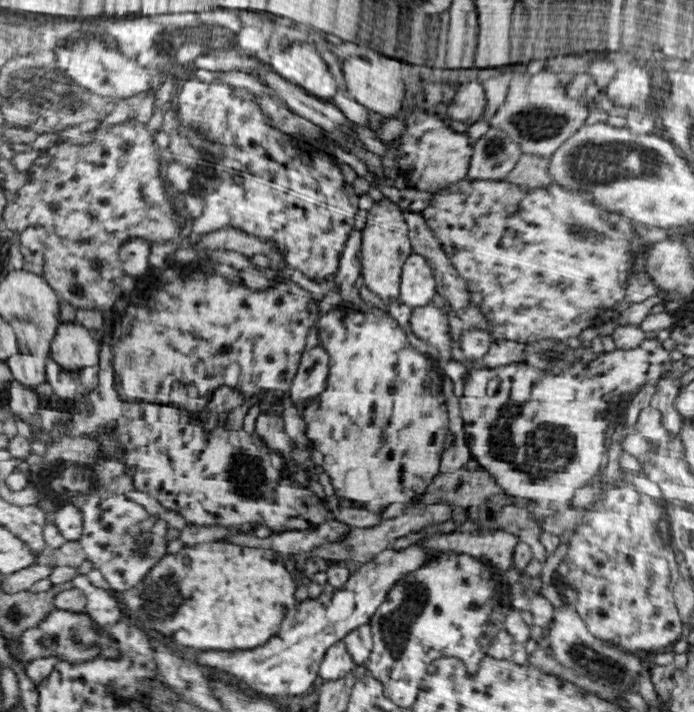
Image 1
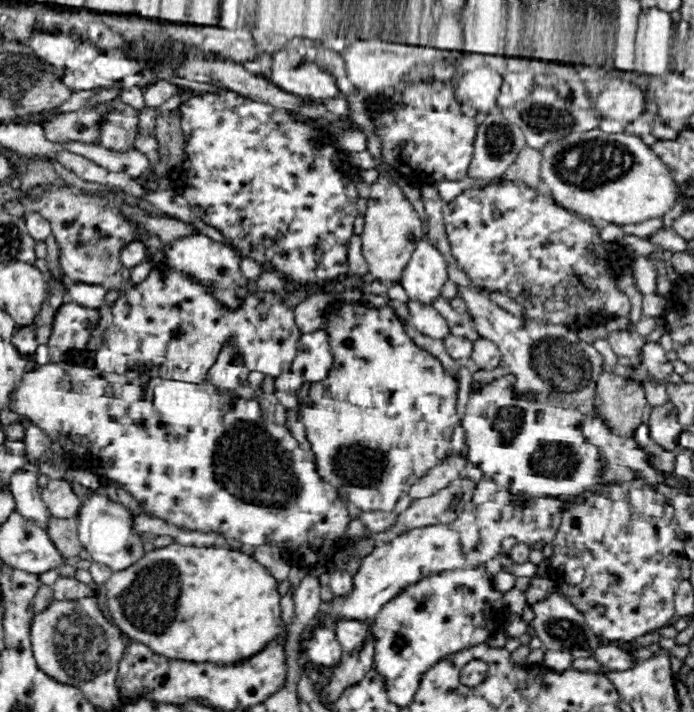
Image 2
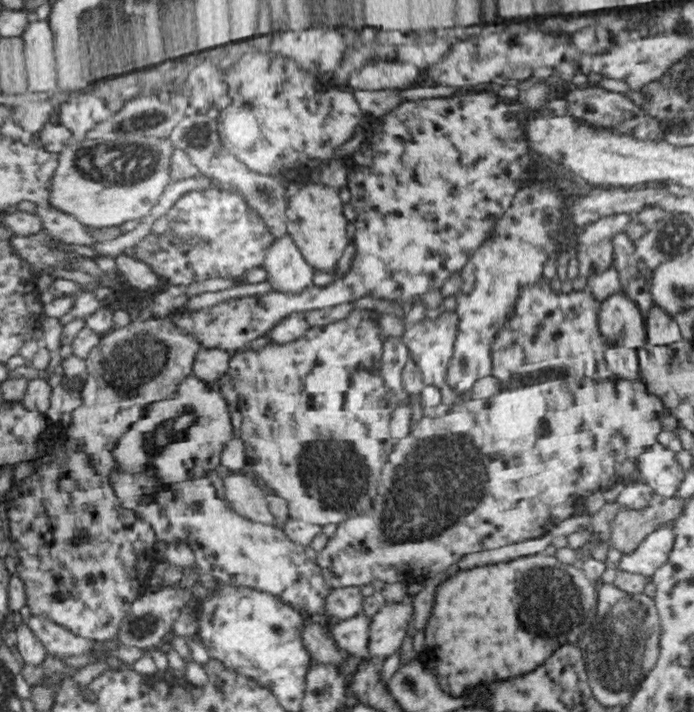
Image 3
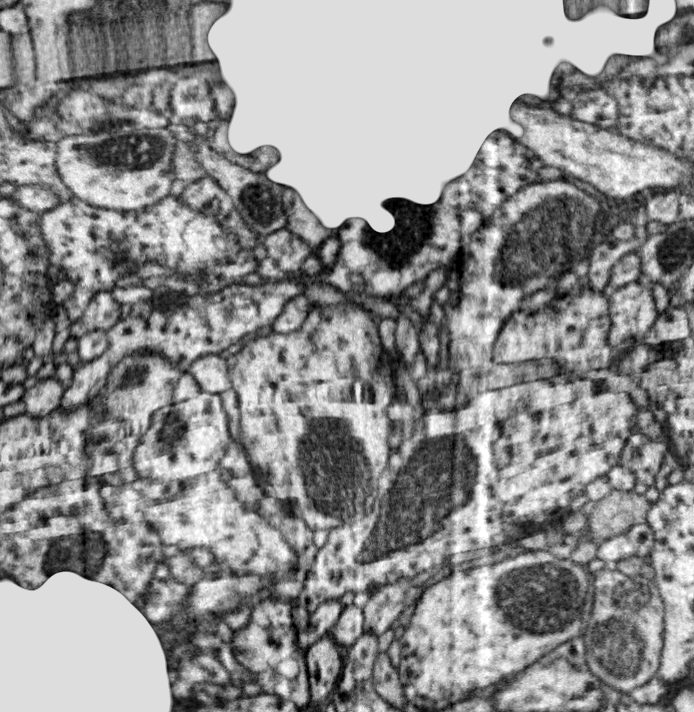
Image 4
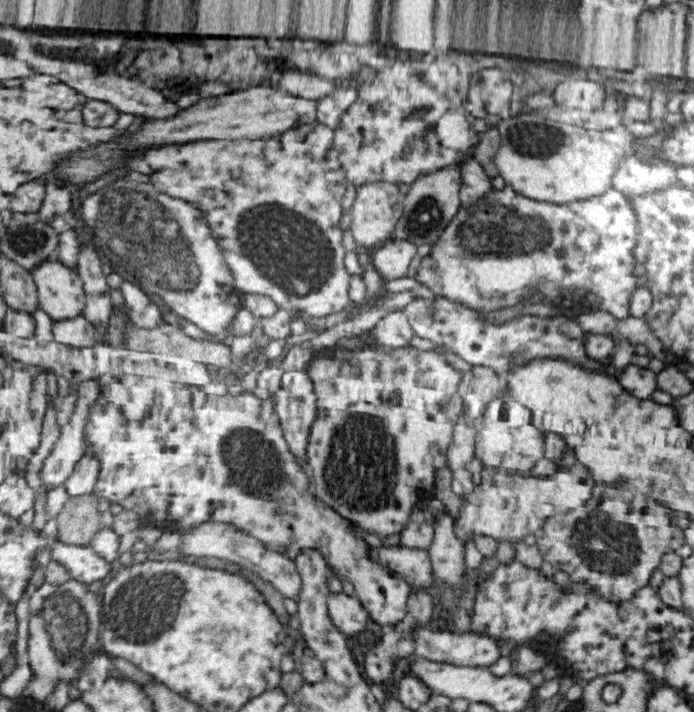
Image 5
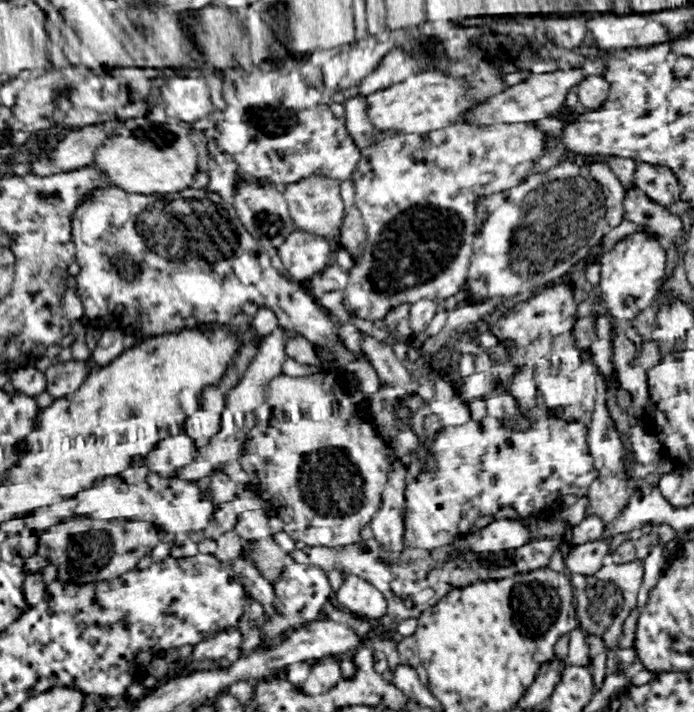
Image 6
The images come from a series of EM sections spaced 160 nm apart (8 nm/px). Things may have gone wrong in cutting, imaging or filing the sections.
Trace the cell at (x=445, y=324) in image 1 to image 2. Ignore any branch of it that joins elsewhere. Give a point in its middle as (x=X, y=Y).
(x=423, y=319)

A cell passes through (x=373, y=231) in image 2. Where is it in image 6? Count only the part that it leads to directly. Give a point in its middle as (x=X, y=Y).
(x=315, y=202)

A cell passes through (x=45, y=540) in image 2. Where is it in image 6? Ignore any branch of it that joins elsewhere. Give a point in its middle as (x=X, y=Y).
(x=587, y=559)

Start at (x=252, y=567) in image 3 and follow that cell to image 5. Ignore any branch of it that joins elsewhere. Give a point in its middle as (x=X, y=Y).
(x=510, y=505)

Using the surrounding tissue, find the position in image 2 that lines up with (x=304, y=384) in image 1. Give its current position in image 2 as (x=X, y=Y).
(x=311, y=372)

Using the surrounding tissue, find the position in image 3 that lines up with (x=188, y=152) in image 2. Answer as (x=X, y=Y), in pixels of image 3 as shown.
(x=508, y=149)

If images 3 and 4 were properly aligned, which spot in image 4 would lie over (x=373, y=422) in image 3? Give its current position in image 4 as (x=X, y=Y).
(x=371, y=418)

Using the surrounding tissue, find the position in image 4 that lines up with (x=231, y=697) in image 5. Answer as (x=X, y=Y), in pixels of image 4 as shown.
(x=447, y=703)

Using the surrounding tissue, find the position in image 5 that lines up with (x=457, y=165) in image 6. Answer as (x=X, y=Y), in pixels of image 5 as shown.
(x=238, y=174)

